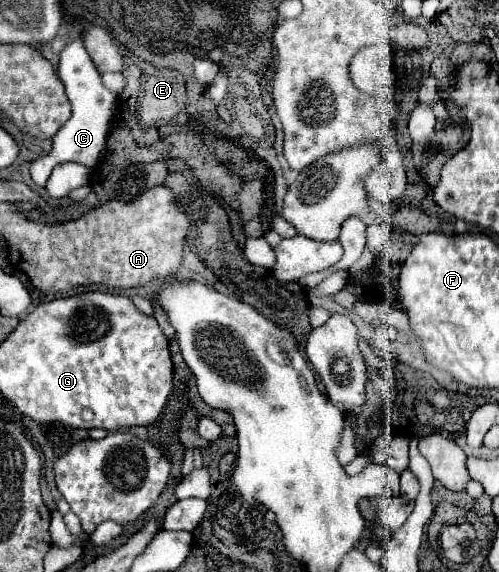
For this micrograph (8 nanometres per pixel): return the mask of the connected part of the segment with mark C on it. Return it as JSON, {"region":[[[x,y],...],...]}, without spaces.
{"region":[[[75,39],[73,43],[65,45],[65,49],[61,51],[57,75],[65,85],[65,93],[67,93],[67,97],[73,105],[73,115],[61,127],[61,131],[55,135],[53,151],[47,157],[39,157],[39,159],[31,161],[29,173],[31,173],[31,179],[39,187],[45,187],[45,183],[47,183],[55,165],[61,165],[61,163],[67,163],[67,161],[75,161],[75,163],[81,163],[85,167],[95,167],[97,165],[97,161],[101,159],[101,153],[105,151],[109,121],[111,121],[111,117],[117,109],[117,101],[119,101],[119,97],[115,93],[111,93],[101,83],[101,75],[95,69],[95,65],[91,63],[91,57],[87,55],[81,39]]]}

